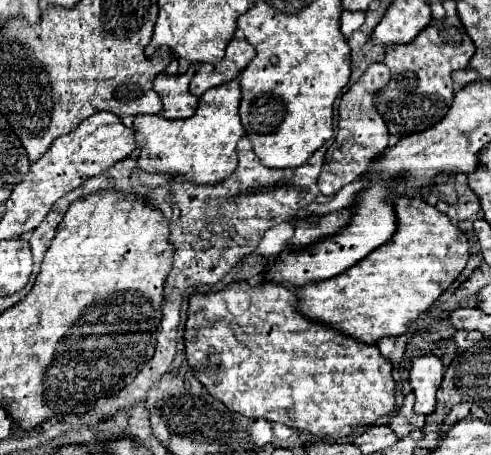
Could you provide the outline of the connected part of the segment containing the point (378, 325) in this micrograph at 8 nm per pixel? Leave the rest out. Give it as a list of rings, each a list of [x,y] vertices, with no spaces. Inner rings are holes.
[[[398,196],[392,200],[394,212],[396,212],[396,232],[394,236],[382,244],[378,250],[370,252],[362,262],[354,264],[346,272],[322,280],[322,282],[310,282],[300,288],[296,288],[298,296],[298,312],[312,322],[322,322],[324,326],[332,326],[334,330],[340,330],[342,334],[348,334],[352,338],[360,338],[360,342],[376,344],[380,338],[386,336],[400,336],[406,332],[406,328],[432,306],[434,300],[442,296],[442,292],[460,276],[464,270],[470,248],[466,234],[450,222],[446,214],[424,202],[420,196]]]

